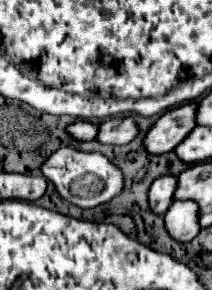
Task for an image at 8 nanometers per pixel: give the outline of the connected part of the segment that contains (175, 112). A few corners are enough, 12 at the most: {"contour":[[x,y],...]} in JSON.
{"contour":[[196,103],[160,115],[144,137],[150,155],[172,151],[196,127]]}

